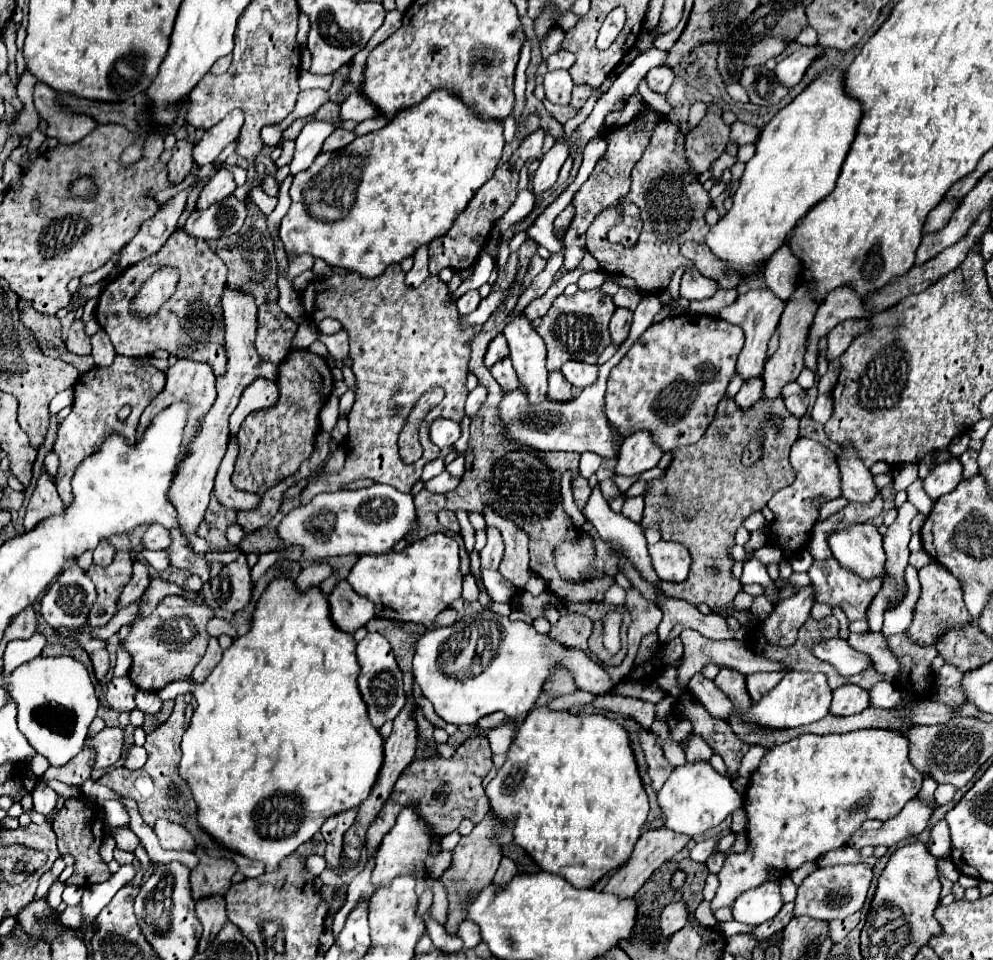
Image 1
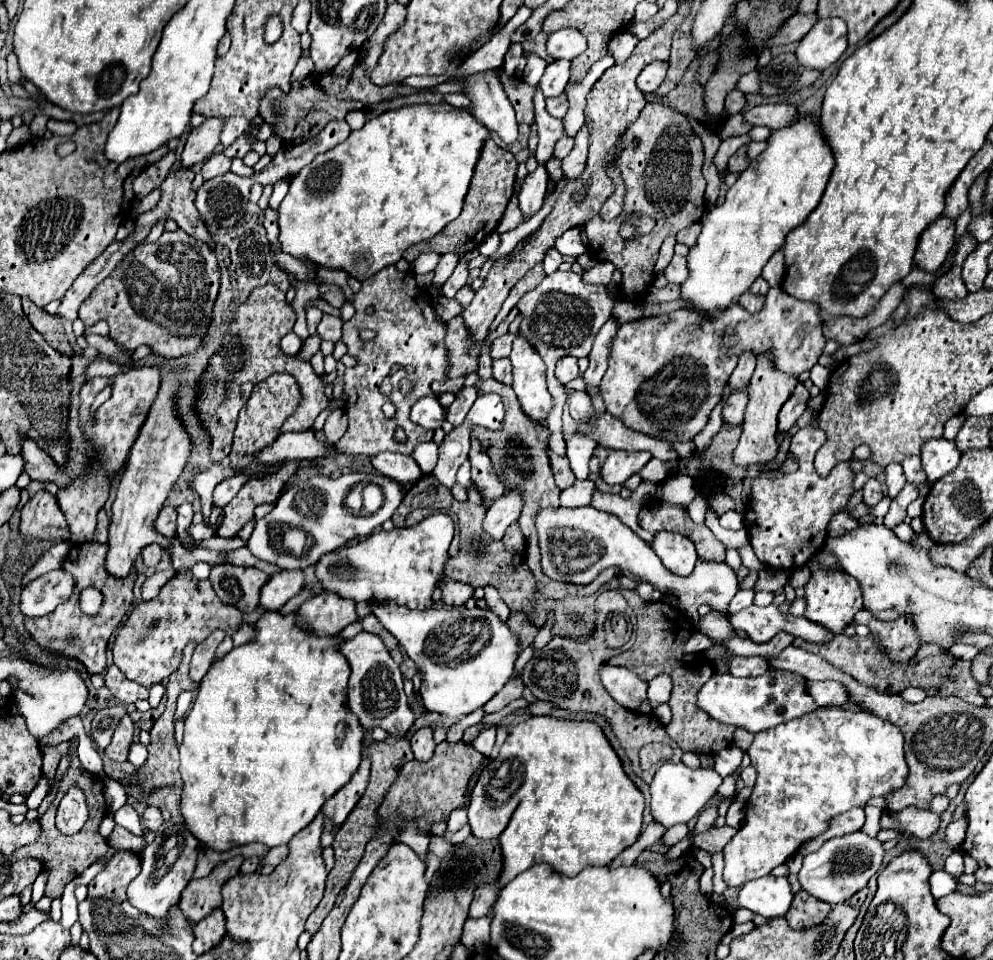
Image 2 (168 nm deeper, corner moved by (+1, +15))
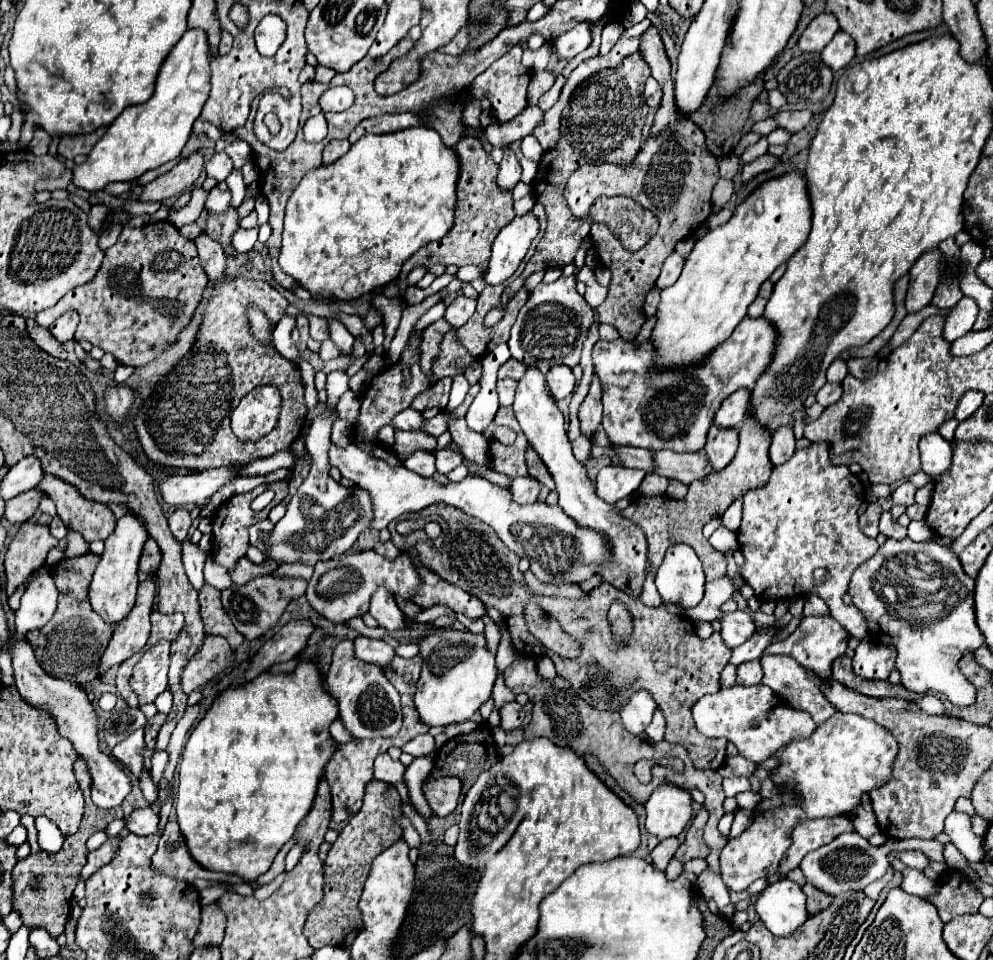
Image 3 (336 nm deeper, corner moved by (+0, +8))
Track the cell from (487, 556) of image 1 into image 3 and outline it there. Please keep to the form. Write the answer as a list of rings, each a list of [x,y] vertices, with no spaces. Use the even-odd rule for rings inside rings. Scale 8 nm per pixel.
[[[516,477],[510,485],[510,493],[512,493],[512,501],[520,505],[528,505],[538,499],[540,483],[532,477]]]

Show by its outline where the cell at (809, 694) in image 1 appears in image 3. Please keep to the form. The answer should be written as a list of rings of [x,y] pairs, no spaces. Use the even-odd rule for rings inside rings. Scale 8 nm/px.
[[[762,683],[754,687],[722,687],[712,695],[704,695],[692,707],[692,715],[702,735],[726,737],[730,743],[738,747],[740,755],[754,761],[756,765],[768,759],[776,749],[792,741],[794,737],[808,737],[816,729],[814,719],[808,717],[806,711],[796,711],[794,707],[788,707],[788,703],[776,699],[774,691],[770,687],[764,687]]]

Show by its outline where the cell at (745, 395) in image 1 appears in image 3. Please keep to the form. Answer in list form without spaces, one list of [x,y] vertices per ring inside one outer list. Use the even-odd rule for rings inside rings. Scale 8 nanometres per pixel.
[[[712,425],[708,431],[708,443],[704,449],[710,457],[712,467],[716,467],[716,471],[724,469],[736,455],[738,431],[736,429],[720,429],[720,427]]]

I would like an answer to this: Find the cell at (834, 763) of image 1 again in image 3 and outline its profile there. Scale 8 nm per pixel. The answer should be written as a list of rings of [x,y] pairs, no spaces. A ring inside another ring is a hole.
[[[834,713],[828,721],[820,723],[808,739],[792,739],[788,747],[776,751],[778,767],[770,771],[770,779],[778,787],[778,793],[770,799],[762,799],[754,809],[752,825],[736,839],[730,839],[728,845],[722,849],[720,855],[720,869],[722,881],[728,891],[746,891],[756,879],[768,877],[778,873],[780,859],[792,845],[792,831],[798,823],[806,819],[820,819],[820,817],[836,817],[836,815],[850,815],[858,805],[864,793],[884,785],[888,777],[892,777],[892,763],[898,753],[898,743],[890,731],[872,723],[860,715],[852,713]]]

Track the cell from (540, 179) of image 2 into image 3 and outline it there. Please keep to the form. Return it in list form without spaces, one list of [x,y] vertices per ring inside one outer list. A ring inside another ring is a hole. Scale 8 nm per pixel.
[[[534,211],[526,213],[524,217],[514,217],[492,243],[492,257],[488,263],[488,271],[484,275],[486,283],[498,285],[504,283],[524,259],[532,239],[538,235],[540,223]]]

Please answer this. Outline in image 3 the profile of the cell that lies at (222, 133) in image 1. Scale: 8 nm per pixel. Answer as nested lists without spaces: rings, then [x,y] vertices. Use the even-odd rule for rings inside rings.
[[[194,151],[190,157],[182,159],[172,171],[156,177],[152,183],[144,187],[140,193],[140,201],[164,201],[168,197],[174,197],[188,189],[198,175],[202,173],[204,167],[204,155],[200,151]]]

